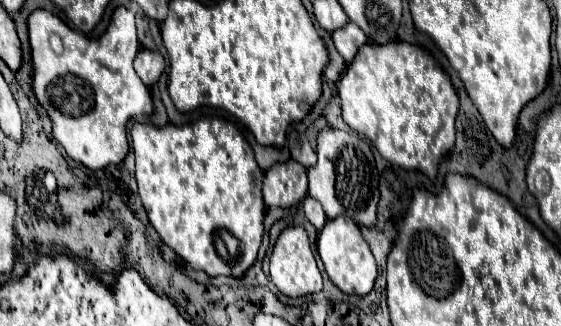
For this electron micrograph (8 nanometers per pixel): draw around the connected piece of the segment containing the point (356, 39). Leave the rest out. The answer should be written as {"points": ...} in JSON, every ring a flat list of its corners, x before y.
{"points":[[349,22,345,28,333,32,333,42,335,42,335,48,339,50,339,54,349,64,355,58,355,54,359,52,359,48,367,42,367,36,363,34,363,30,357,24]]}

